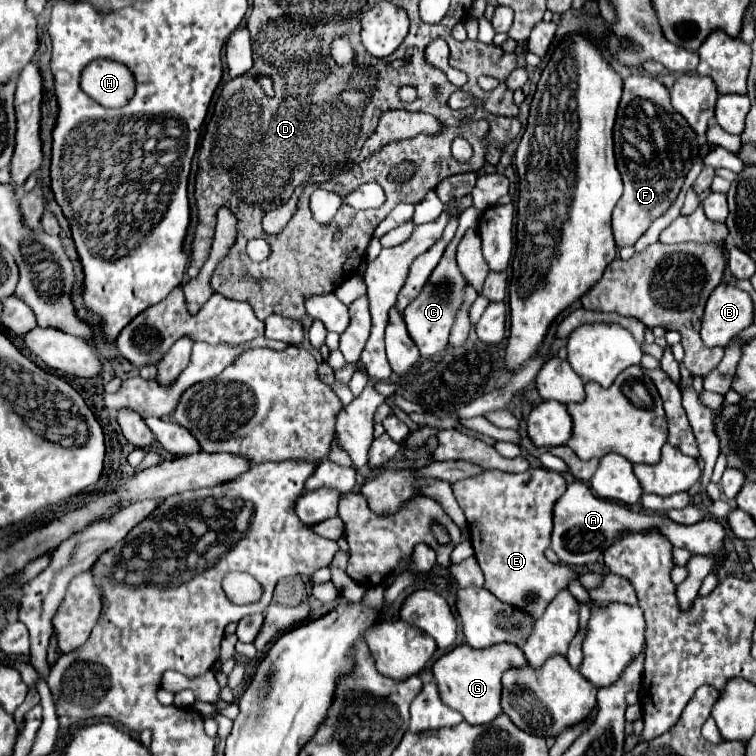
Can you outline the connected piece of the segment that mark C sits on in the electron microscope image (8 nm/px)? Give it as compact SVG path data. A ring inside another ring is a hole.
M474 206L466 209L460 216L460 226L458 232L454 236L454 240L450 242L450 246L446 248L440 264L434 268L434 272L430 274L430 282L426 282L426 286L422 288L422 292L418 294L418 298L414 298L414 302L410 302L404 310L404 322L408 326L408 334L414 340L414 344L420 350L420 358L428 360L438 356L442 350L446 350L448 346L448 336L450 336L450 328L456 320L456 312L460 310L462 302L464 302L464 288L468 286L466 278L462 278L462 272L458 270L456 264L456 246L462 238L462 234L479 223L482 212Z

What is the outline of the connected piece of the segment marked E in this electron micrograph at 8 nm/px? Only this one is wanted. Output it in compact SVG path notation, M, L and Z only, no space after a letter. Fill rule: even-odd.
M528 468L520 474L508 474L502 470L486 470L480 476L458 480L452 484L456 502L466 514L470 540L474 546L474 554L478 558L478 564L484 572L484 588L490 590L498 600L510 602L516 608L522 608L524 612L532 614L534 618L540 618L550 604L550 600L568 586L568 582L576 576L566 564L552 564L546 560L544 552L550 546L550 534L552 534L552 510L554 502L566 492L566 478L558 472L546 470L546 468Z

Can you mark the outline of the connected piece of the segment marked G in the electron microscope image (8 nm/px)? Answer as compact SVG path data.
M468 644L456 646L432 666L440 696L446 706L460 712L468 724L486 724L502 714L502 674L510 668L526 666L524 652L514 644L498 644L486 650L474 650Z

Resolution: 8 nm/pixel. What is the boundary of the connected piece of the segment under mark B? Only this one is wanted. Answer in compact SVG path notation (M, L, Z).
M720 284L710 294L702 318L702 340L706 346L726 348L744 328L754 322L754 304L748 292Z

